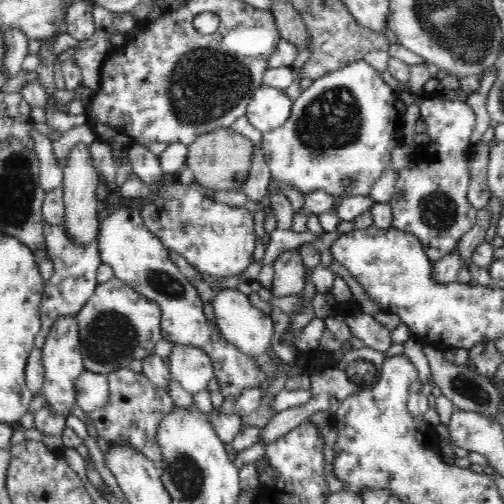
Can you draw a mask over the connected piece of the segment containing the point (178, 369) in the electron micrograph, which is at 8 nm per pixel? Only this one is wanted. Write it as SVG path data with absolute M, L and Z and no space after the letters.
M174 345L166 361L171 378L192 395L206 389L215 376L212 359L206 351L192 345Z

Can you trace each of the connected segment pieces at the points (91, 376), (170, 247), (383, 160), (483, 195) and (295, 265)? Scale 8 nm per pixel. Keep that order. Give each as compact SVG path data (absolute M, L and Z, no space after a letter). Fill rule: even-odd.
M84 369L75 382L76 405L86 413L104 406L109 400L109 384L105 374Z
M176 177L168 178L154 198L152 204L146 204L140 214L144 226L156 235L168 251L176 251L184 257L194 269L212 277L232 277L240 275L253 264L256 230L254 219L246 207L229 206L208 197L208 190L194 182L183 186Z
M364 59L351 62L349 65L343 66L341 69L335 70L334 72L321 75L320 78L312 81L312 84L304 91L301 92L300 96L293 101L293 107L291 108L291 116L287 122L270 132L264 132L264 144L262 144L262 150L266 156L268 167L271 171L272 179L277 183L284 183L294 187L304 194L306 192L324 190L328 192L332 197L342 197L342 199L350 198L350 196L369 196L372 192L372 186L374 182L385 172L388 168L391 168L391 156L392 151L403 145L404 141L404 124L406 116L406 104L400 99L399 94L396 94L395 90L392 89L380 75L380 72L366 63ZM344 180L349 180L352 186L348 188L344 187Z
M492 138L489 143L481 143L472 160L470 168L470 186L468 201L476 211L485 208L493 198L493 194L487 186L487 168L490 160L490 150L498 144L498 140Z
M298 248L281 253L273 266L272 296L285 297L304 290L306 270Z

